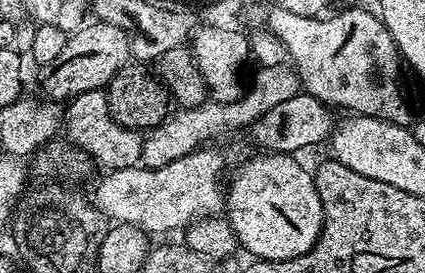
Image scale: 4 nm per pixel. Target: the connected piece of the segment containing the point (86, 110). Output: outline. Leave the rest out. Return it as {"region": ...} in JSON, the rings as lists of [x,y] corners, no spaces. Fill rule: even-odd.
{"region":[[[101,88],[96,90],[88,90],[84,94],[75,96],[69,101],[64,108],[64,136],[73,147],[78,151],[86,153],[91,161],[102,167],[106,172],[115,172],[116,170],[124,170],[125,168],[135,167],[143,159],[142,142],[144,139],[143,133],[137,128],[125,128],[120,126],[120,122],[116,122],[116,118],[112,118],[112,110],[108,106],[108,98],[105,91]]]}

